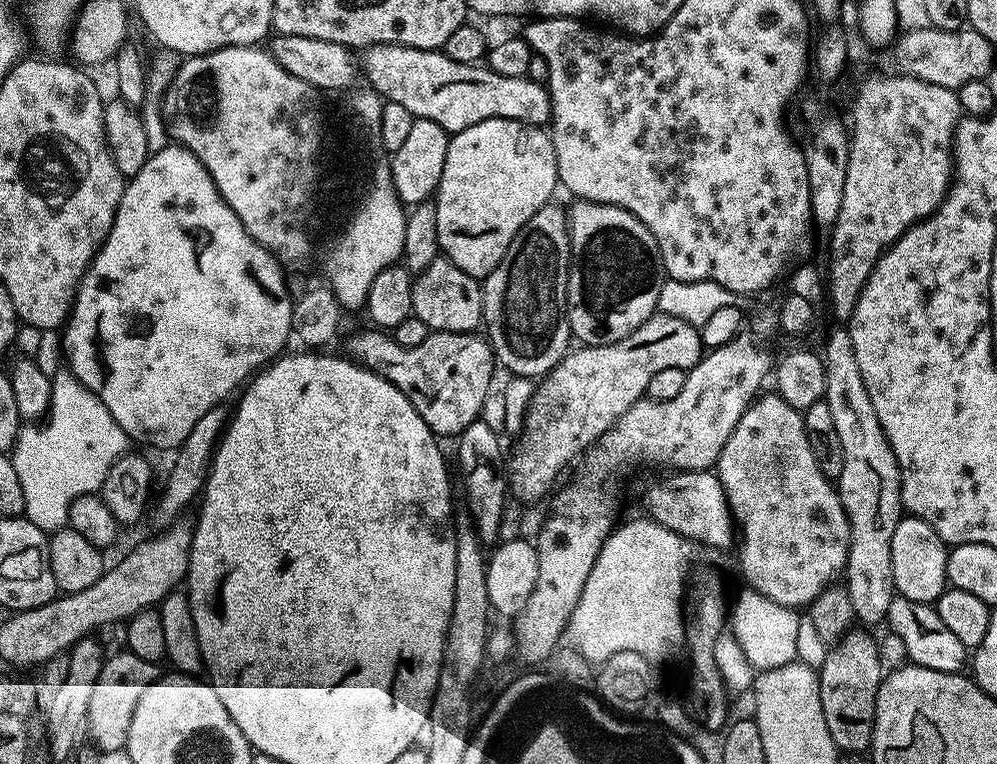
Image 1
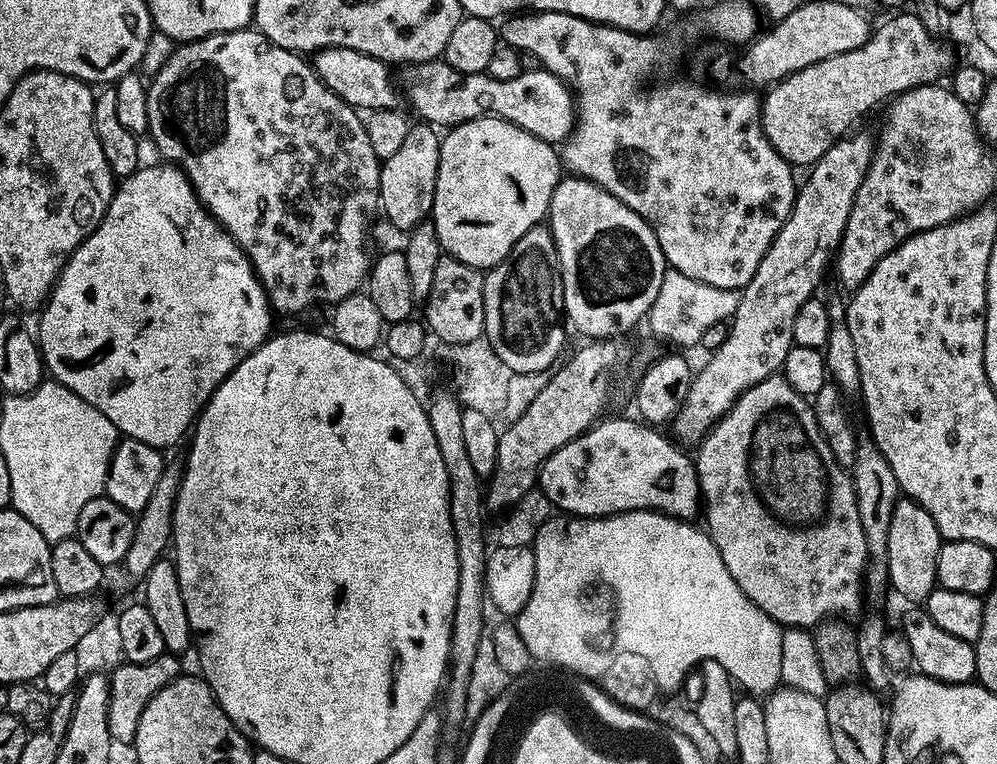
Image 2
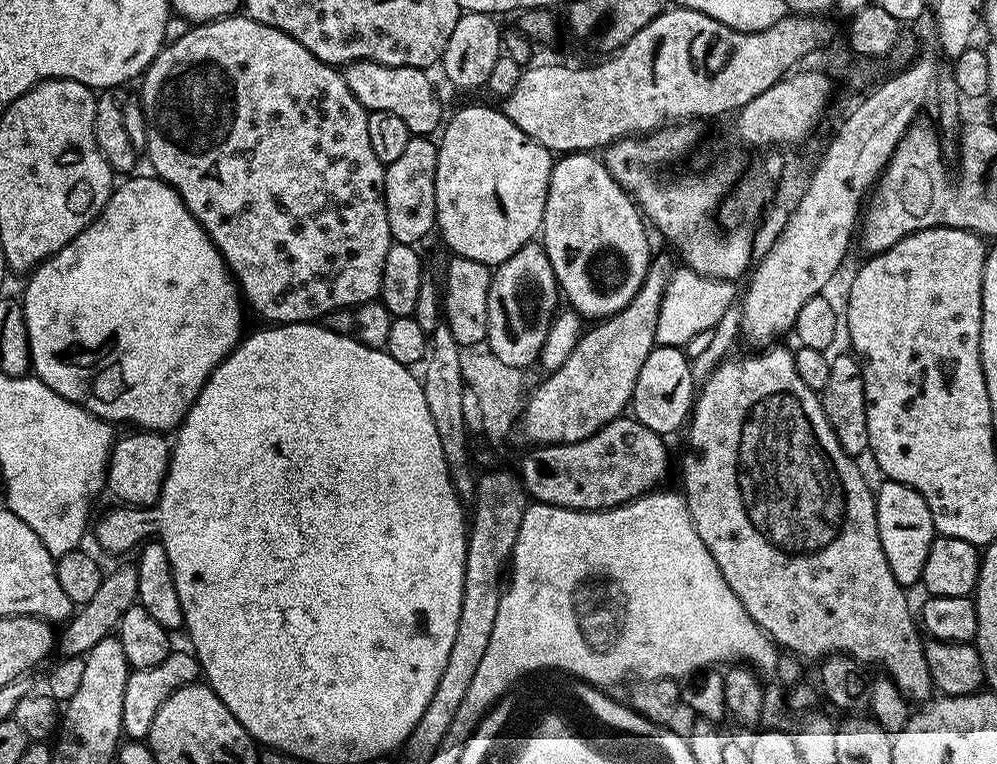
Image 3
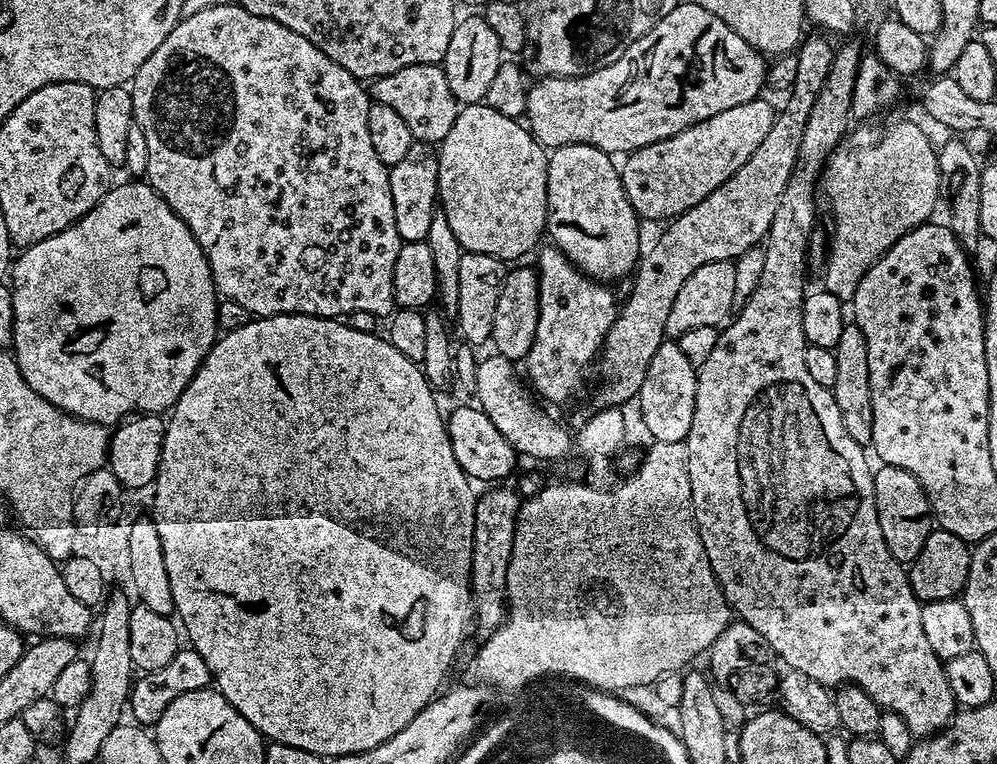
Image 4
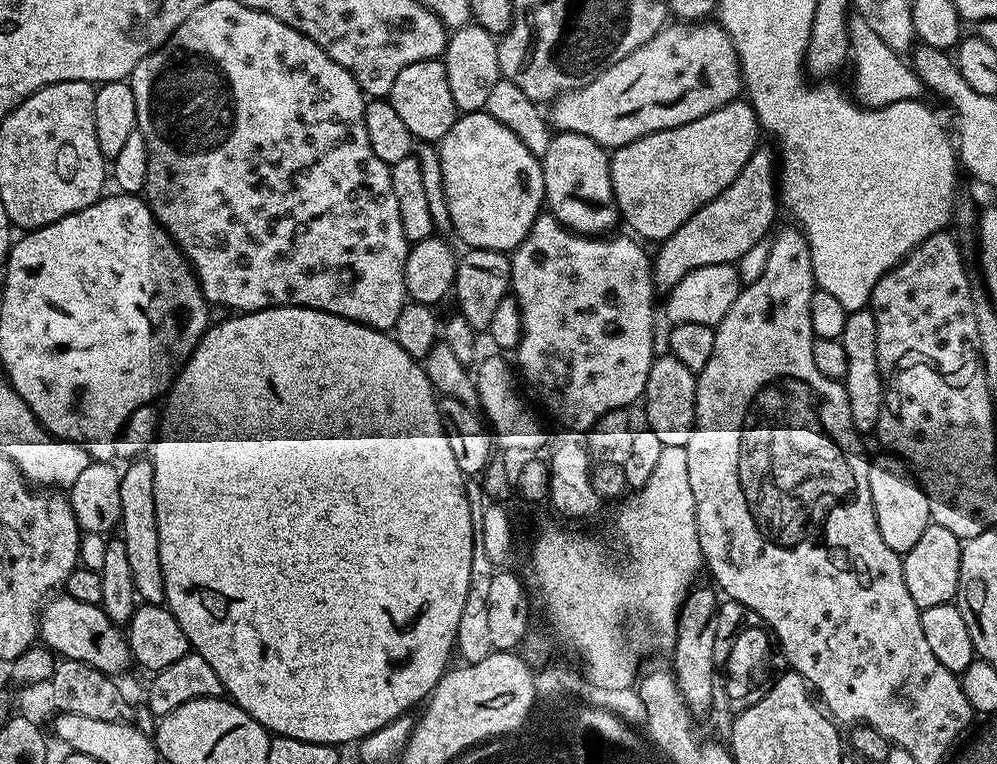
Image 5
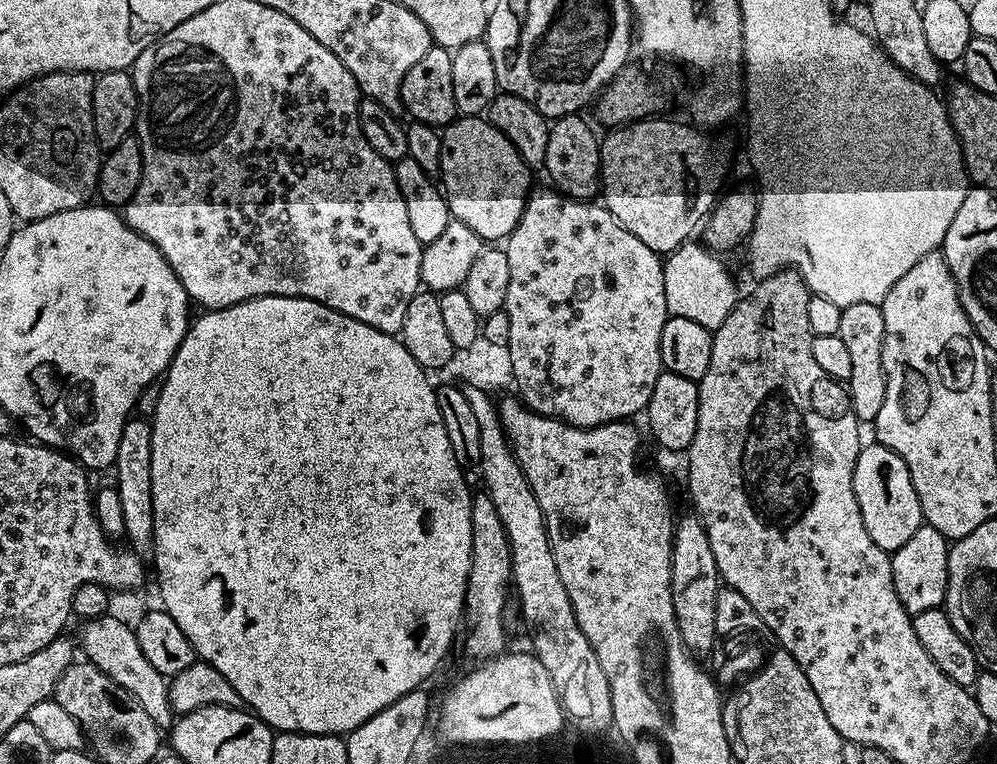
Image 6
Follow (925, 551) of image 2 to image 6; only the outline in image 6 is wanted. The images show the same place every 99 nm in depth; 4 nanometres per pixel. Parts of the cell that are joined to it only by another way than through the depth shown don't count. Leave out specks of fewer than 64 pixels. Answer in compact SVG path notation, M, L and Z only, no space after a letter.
M878 442L865 443L858 454L858 462L854 466L854 494L858 498L858 510L862 510L862 522L866 526L866 534L883 552L896 552L924 523L924 515L918 502L918 494L914 490L914 482L910 478L910 470L894 450L882 446Z

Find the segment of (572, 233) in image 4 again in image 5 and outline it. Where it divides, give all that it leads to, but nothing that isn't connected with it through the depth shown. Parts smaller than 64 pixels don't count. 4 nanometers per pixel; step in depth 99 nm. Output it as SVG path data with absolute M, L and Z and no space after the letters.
M556 132L542 157L544 199L547 211L571 232L600 236L613 231L618 224L616 199L610 178L609 153L586 134Z

